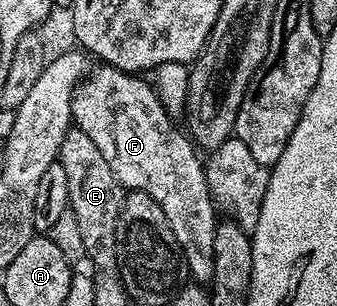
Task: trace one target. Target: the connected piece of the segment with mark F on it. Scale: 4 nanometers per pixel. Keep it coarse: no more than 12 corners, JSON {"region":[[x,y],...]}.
{"region":[[96,65],[74,125],[128,191],[165,212],[210,283],[205,162],[146,77]]}

